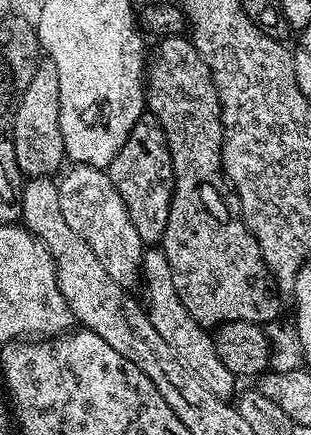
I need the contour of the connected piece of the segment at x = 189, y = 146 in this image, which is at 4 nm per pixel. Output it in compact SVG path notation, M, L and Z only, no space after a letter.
M164 36L157 42L160 43L153 50L151 47L146 62L146 106L162 124L172 157L172 203L162 249L174 276L174 288L178 288L178 296L182 296L186 312L194 316L199 326L215 328L224 322L272 322L280 310L280 302L272 295L274 283L268 265L264 263L262 248L258 248L258 240L248 231L239 209L230 198L228 203L224 195L224 125L220 119L220 98L212 83L210 68L187 37Z

